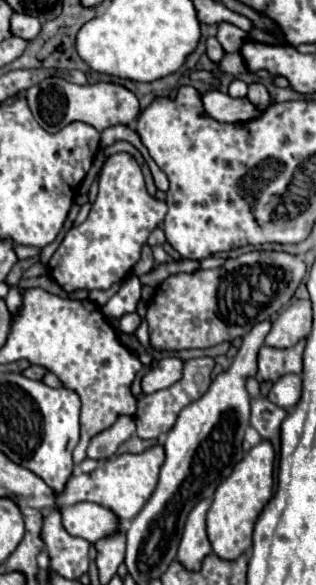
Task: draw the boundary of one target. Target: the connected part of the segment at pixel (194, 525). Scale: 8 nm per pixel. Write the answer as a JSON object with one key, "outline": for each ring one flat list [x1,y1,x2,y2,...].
{"outline":[[200,501,192,513,188,515,184,537,180,541,178,549,178,561,180,565,188,565,188,569,200,569,204,557,212,551,208,537,206,537,206,513,210,509,210,503]]}

